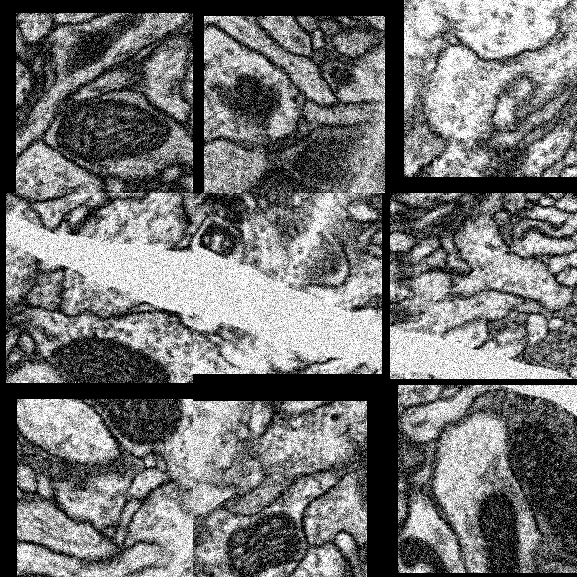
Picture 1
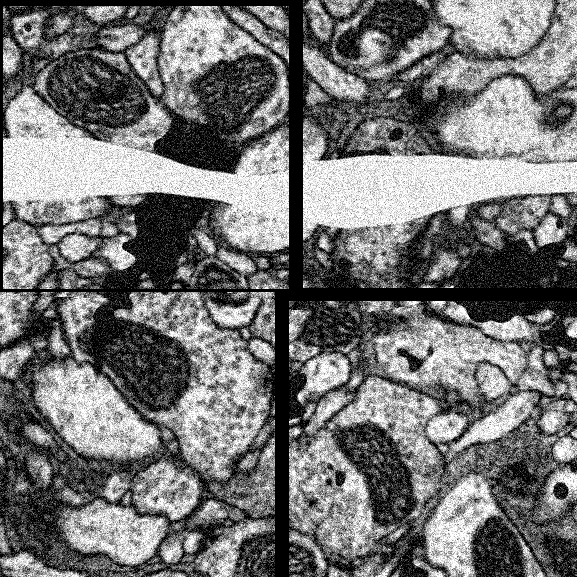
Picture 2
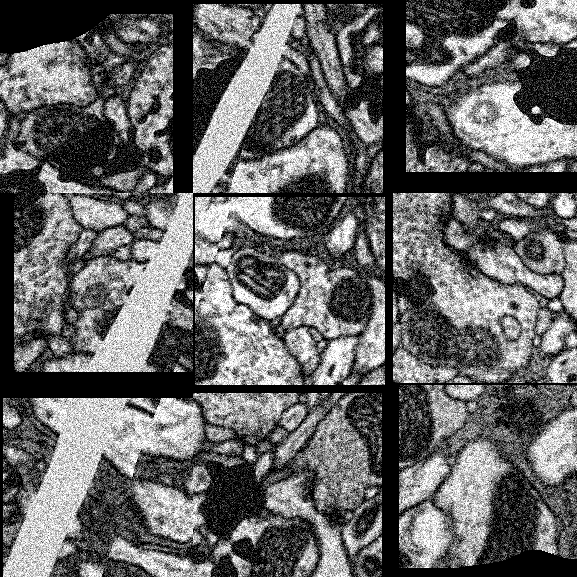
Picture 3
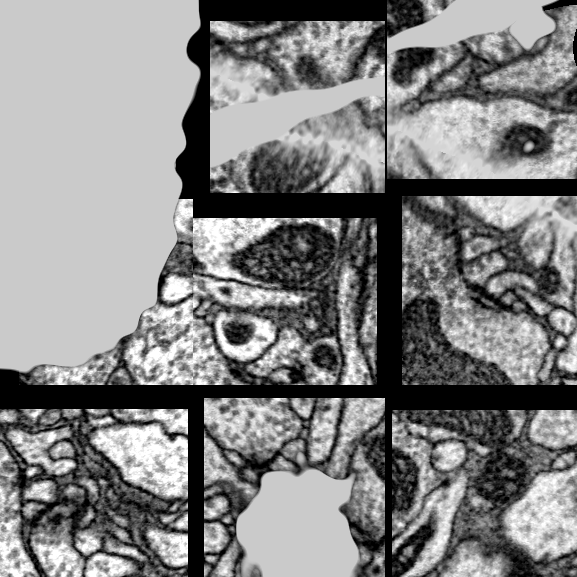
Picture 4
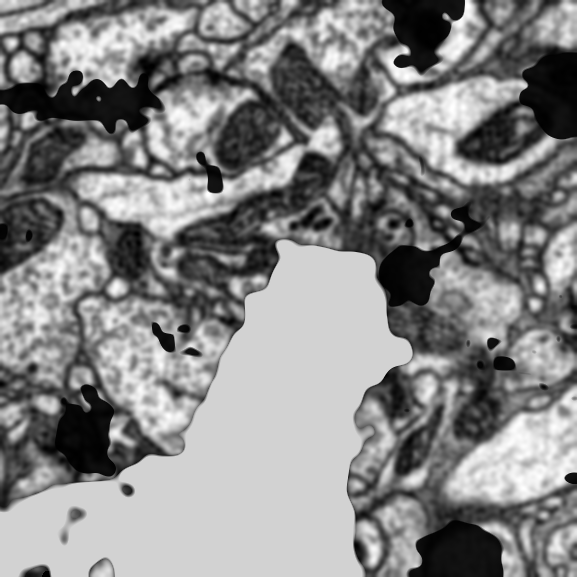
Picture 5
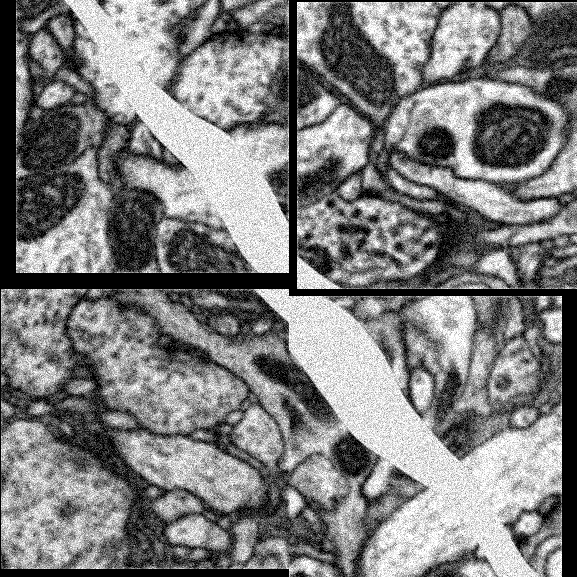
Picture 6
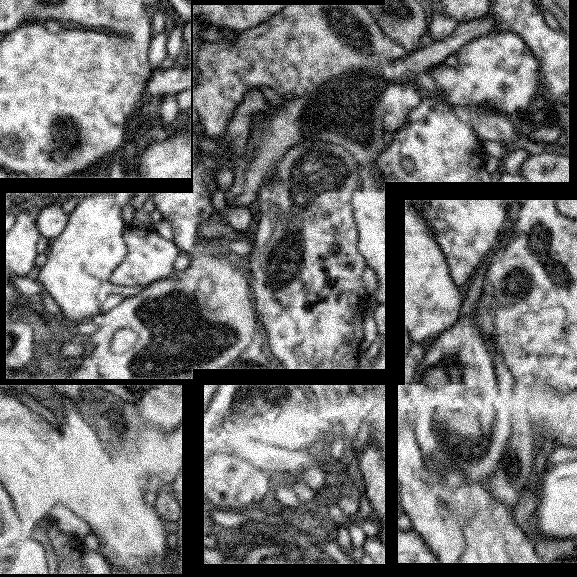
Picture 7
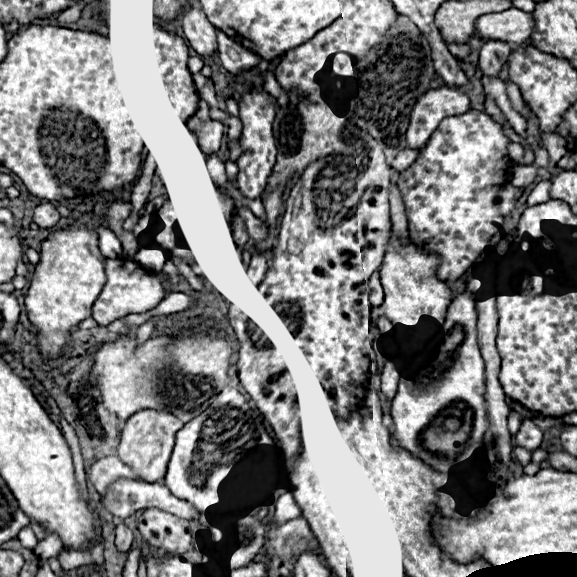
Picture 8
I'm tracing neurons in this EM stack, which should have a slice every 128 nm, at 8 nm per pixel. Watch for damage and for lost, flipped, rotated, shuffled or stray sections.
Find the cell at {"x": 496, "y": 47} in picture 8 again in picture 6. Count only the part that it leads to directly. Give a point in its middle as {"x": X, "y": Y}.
{"x": 56, "y": 94}

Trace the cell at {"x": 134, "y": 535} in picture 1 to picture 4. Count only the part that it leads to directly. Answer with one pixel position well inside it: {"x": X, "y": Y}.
{"x": 212, "y": 509}

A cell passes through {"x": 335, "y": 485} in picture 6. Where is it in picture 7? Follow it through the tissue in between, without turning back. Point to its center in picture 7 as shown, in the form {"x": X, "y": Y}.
{"x": 122, "y": 339}

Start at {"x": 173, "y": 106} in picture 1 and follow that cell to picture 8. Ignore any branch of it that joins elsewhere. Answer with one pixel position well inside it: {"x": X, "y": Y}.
{"x": 438, "y": 102}

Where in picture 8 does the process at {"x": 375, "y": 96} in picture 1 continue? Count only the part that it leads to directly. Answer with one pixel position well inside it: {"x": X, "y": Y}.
{"x": 529, "y": 438}

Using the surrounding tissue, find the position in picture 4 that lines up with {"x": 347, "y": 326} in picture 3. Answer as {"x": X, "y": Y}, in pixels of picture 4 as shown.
{"x": 325, "y": 377}

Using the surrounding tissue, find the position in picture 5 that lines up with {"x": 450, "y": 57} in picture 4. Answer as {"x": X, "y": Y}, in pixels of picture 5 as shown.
{"x": 463, "y": 43}

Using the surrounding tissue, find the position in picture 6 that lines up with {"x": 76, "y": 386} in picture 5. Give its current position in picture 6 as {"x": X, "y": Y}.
{"x": 53, "y": 390}

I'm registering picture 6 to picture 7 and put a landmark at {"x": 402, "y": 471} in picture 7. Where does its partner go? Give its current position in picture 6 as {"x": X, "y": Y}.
{"x": 538, "y": 196}

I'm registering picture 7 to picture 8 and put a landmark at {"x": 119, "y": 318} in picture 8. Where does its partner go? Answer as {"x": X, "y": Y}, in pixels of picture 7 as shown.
{"x": 136, "y": 287}

